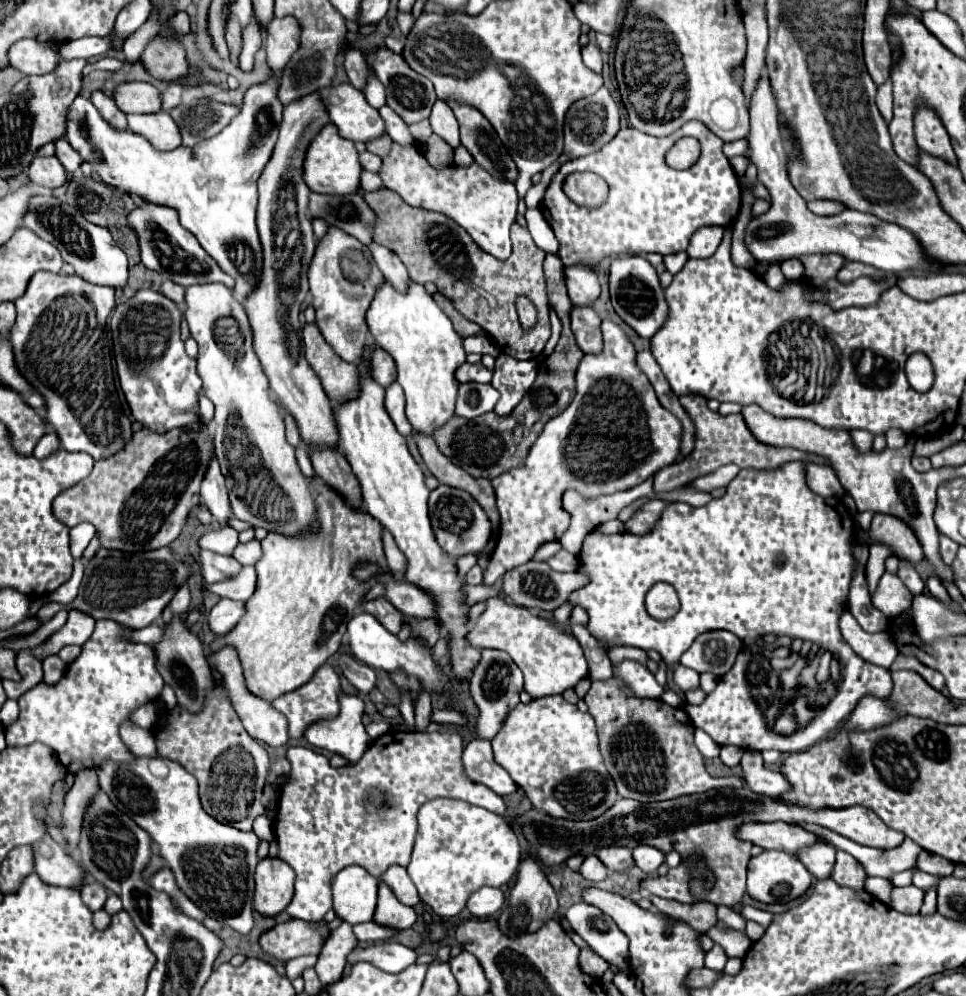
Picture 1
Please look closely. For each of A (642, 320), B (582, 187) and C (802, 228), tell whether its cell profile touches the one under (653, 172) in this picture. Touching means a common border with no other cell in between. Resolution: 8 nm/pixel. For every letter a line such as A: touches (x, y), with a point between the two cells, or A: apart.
A: touches (626, 253)
B: touches (575, 202)
C: touches (733, 168)

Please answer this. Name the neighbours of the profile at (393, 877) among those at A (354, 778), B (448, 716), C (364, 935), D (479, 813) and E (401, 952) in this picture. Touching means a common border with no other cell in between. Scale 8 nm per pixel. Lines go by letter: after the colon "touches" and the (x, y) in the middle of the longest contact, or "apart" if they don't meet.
A: touches (391, 866)
B: apart
C: apart
D: touches (414, 885)
E: apart

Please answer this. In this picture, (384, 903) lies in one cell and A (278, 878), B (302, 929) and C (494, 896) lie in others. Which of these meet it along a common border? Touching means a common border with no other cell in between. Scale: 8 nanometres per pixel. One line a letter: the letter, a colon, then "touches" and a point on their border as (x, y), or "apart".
A: apart
B: apart
C: apart

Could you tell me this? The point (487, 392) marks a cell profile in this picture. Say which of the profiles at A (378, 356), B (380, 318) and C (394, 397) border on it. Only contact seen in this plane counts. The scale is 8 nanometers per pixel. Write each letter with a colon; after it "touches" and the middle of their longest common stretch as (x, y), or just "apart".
A: apart
B: touches (455, 400)
C: apart

